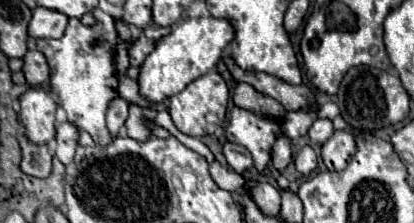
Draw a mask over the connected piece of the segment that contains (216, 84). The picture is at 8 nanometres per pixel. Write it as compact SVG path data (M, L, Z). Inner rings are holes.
M207 72L205 76L193 80L183 92L175 94L169 98L169 114L173 118L173 124L187 136L195 136L201 138L205 134L213 134L217 130L217 126L223 124L225 114L227 114L227 100L229 100L229 88L225 84L225 80L221 78L219 72ZM207 114L215 114L219 120L217 124L207 124L205 116Z

